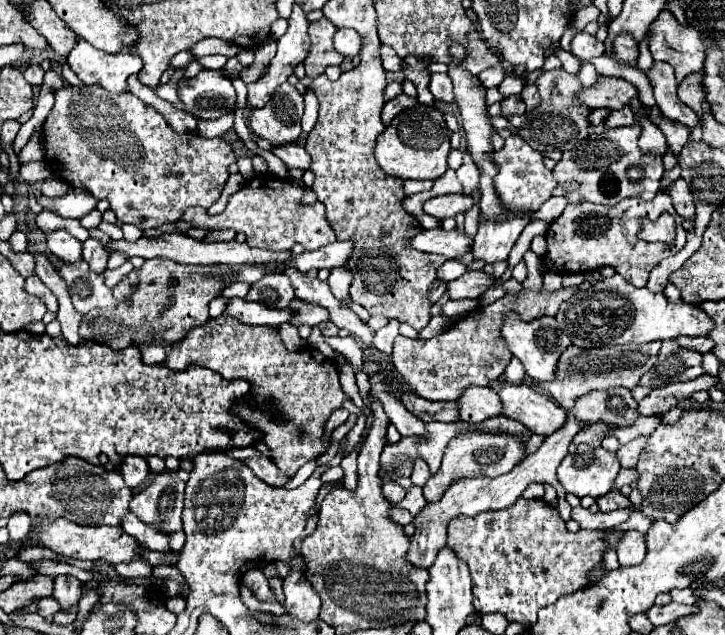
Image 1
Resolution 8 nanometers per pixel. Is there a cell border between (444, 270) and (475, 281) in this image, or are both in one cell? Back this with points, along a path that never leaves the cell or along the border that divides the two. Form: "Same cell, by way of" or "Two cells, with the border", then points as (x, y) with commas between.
Two cells, with the border (447, 283), (451, 282), (452, 280), (455, 280), (457, 277), (462, 276), (462, 274), (465, 274), (467, 271)

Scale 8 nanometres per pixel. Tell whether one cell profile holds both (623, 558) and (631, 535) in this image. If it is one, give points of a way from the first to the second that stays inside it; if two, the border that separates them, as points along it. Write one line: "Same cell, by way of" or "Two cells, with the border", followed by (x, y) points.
Same cell, by way of (624, 547)

